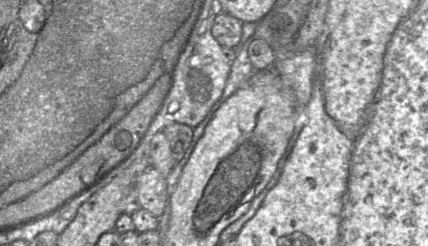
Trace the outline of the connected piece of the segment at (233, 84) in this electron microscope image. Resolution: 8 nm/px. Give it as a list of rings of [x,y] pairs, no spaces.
[[[249,38],[244,43],[240,53],[231,63],[231,70],[221,97],[212,106],[209,113],[216,113],[219,107],[238,89],[244,86],[255,71],[249,59],[248,47],[255,38]]]

